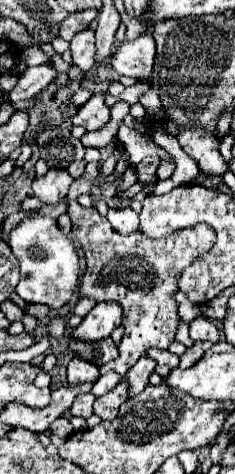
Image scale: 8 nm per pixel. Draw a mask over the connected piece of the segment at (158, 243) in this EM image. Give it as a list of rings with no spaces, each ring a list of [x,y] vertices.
[[[76,200],[68,202],[68,216],[72,220],[72,236],[78,238],[80,248],[86,258],[86,272],[82,276],[82,284],[78,288],[80,298],[94,298],[102,300],[114,300],[124,310],[124,328],[126,334],[122,338],[122,344],[118,346],[120,356],[114,362],[108,362],[100,368],[100,374],[114,370],[120,376],[126,376],[128,368],[142,356],[144,350],[156,346],[156,348],[168,348],[174,342],[176,328],[178,328],[178,304],[174,300],[174,294],[178,292],[176,282],[180,280],[180,274],[184,268],[188,268],[200,254],[206,254],[216,244],[216,232],[208,224],[196,224],[190,228],[176,230],[164,238],[148,238],[142,230],[136,230],[132,234],[120,234],[116,232],[110,222],[98,214],[96,208],[84,208]]]

